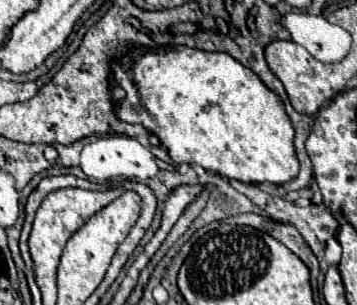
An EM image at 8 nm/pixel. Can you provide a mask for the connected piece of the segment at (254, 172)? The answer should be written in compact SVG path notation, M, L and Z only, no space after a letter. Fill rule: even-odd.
M188 46L170 48L166 52L146 50L132 62L130 78L140 94L142 108L148 114L138 116L138 120L124 122L142 124L156 134L176 164L198 164L220 176L236 178L246 184L284 184L296 178L298 158L294 152L294 130L284 112L282 100L266 88L250 68L242 66L230 54L206 52ZM156 104L160 104L160 112L152 112Z

